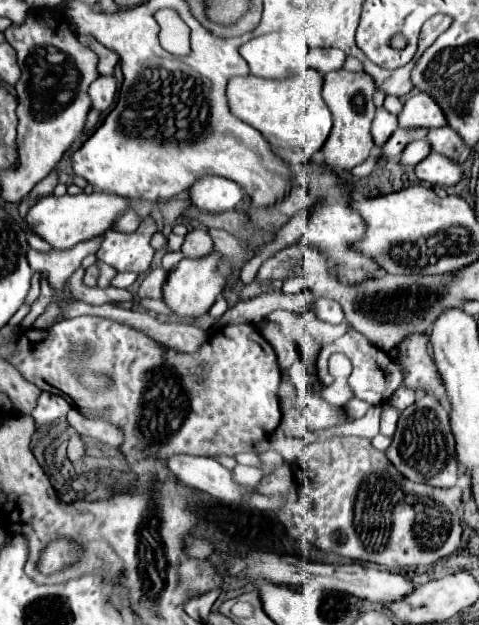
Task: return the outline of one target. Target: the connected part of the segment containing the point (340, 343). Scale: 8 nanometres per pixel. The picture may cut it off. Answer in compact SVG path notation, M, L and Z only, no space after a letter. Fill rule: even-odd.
M351 328L345 336L337 338L337 340L331 342L329 346L321 348L321 352L319 352L319 360L323 360L323 386L329 386L329 384L333 382L333 376L327 372L327 360L329 360L329 356L331 356L333 352L341 352L341 354L349 356L349 360L351 360L351 364L353 364L353 372L351 372L351 376L349 376L349 386L355 390L355 396L357 396L357 398L353 398L351 402L347 402L347 404L343 406L345 414L349 416L349 422L356 420L350 418L359 419L361 416L365 416L365 412L369 410L369 404L379 406L379 404L387 402L389 396L391 396L391 394L401 386L401 382L403 382L403 374L401 374L401 370L399 370L399 364L391 362L391 358L389 358L383 350L379 350L377 346L373 346L373 342L367 342L367 338L363 338L363 334L359 334L357 330Z

